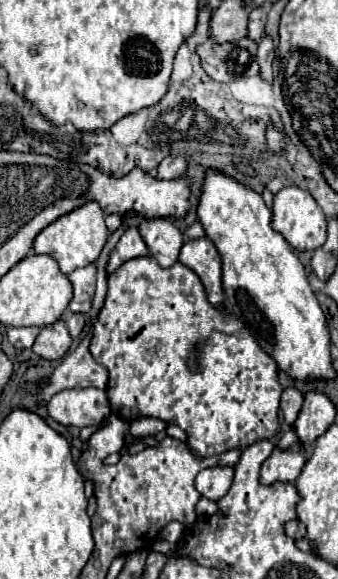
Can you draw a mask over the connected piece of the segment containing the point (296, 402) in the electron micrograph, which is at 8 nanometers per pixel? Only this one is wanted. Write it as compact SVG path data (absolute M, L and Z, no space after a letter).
M286 389L286 391L282 393L280 409L282 409L284 419L286 419L288 425L294 425L298 413L300 413L300 409L302 409L302 401L304 401L304 397L302 397L302 393L296 391L296 389Z

